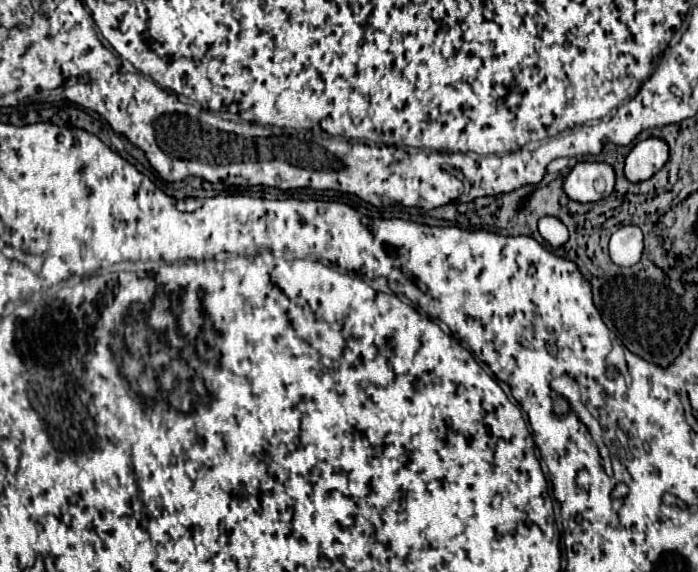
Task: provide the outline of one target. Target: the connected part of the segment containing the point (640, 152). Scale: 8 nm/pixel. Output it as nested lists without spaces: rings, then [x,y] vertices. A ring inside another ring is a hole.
[[[661,139],[639,141],[625,159],[625,169],[623,169],[625,177],[631,183],[641,183],[653,177],[653,173],[657,173],[665,165],[667,157],[669,157],[669,149],[665,141]]]

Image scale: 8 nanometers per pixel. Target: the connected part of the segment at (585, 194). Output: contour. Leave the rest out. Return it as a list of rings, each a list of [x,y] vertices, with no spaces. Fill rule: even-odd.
[[[577,163],[563,181],[563,191],[577,203],[593,203],[615,187],[613,167],[607,163]]]

